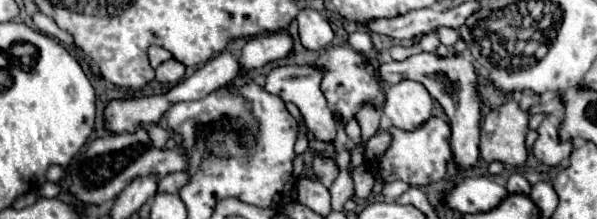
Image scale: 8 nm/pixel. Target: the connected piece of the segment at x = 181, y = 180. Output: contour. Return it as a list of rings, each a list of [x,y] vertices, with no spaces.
[[[186,171],[170,173],[170,175],[166,175],[166,177],[160,179],[158,191],[160,193],[178,193],[186,183],[188,183],[188,173]]]

